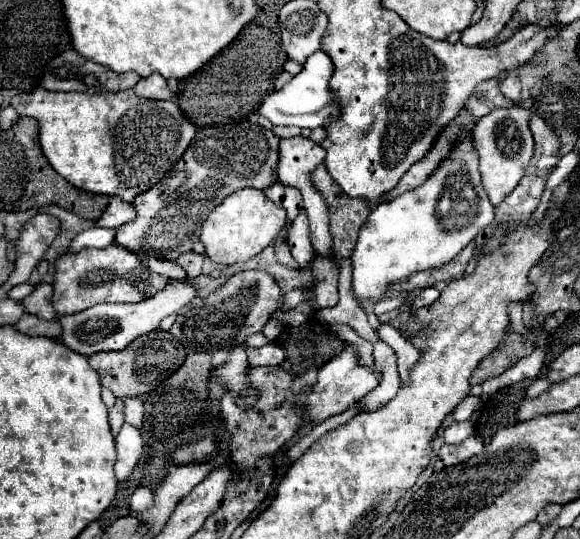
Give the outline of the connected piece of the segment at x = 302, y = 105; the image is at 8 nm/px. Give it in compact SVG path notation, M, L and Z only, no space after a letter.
M323 51L313 53L311 57L307 57L301 73L297 73L285 87L271 93L263 101L263 105L259 107L259 113L263 117L267 117L273 125L295 125L299 129L303 129L303 127L315 129L315 127L325 125L327 121L331 121L339 115L339 109L335 105L335 97L329 91L331 75L333 75L331 59Z

